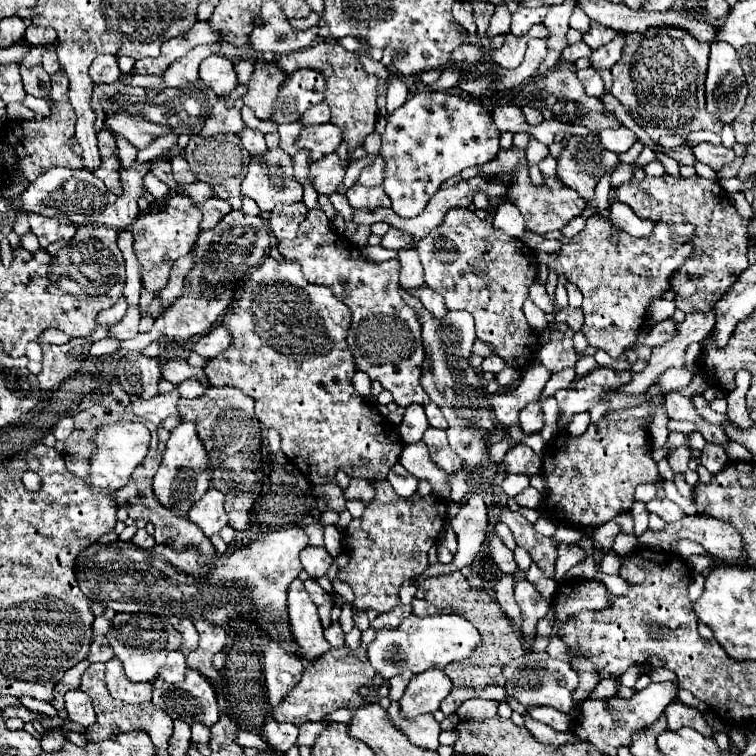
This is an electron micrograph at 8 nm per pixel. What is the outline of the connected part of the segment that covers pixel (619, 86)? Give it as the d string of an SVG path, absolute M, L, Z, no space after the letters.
M674 26L648 28L644 34L626 34L622 58L612 66L614 84L610 92L654 142L666 134L666 124L676 124L674 128L680 134L694 132L692 128L722 128L722 122L706 112L704 80L708 50L710 44L700 44L686 30Z

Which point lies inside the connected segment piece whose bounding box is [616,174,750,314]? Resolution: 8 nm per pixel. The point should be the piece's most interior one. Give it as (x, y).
(720, 255)

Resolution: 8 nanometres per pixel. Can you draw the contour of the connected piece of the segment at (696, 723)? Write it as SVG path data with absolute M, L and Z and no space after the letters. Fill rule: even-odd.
M680 700L670 702L668 708L666 708L666 712L664 712L664 716L666 716L666 720L668 720L668 728L670 728L670 730L680 730L682 726L692 726L692 728L696 728L700 734L712 736L712 730L710 730L710 726L706 724L702 712L696 710L696 708L690 708L690 706L686 706L686 704L682 704Z

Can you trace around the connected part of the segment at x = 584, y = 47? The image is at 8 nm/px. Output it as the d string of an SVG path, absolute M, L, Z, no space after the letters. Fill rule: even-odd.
M582 40L564 48L564 60L568 60L568 62L576 62L578 58L586 58L586 56L590 56L590 54L592 54L592 50L590 50L588 44L582 42Z

